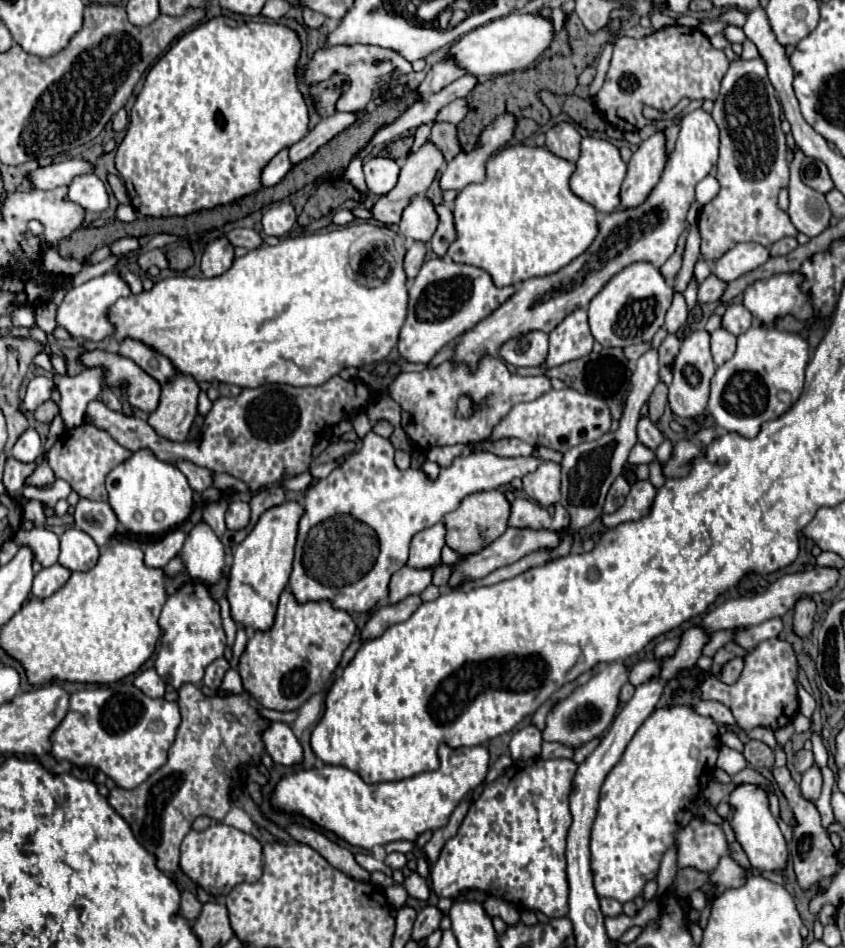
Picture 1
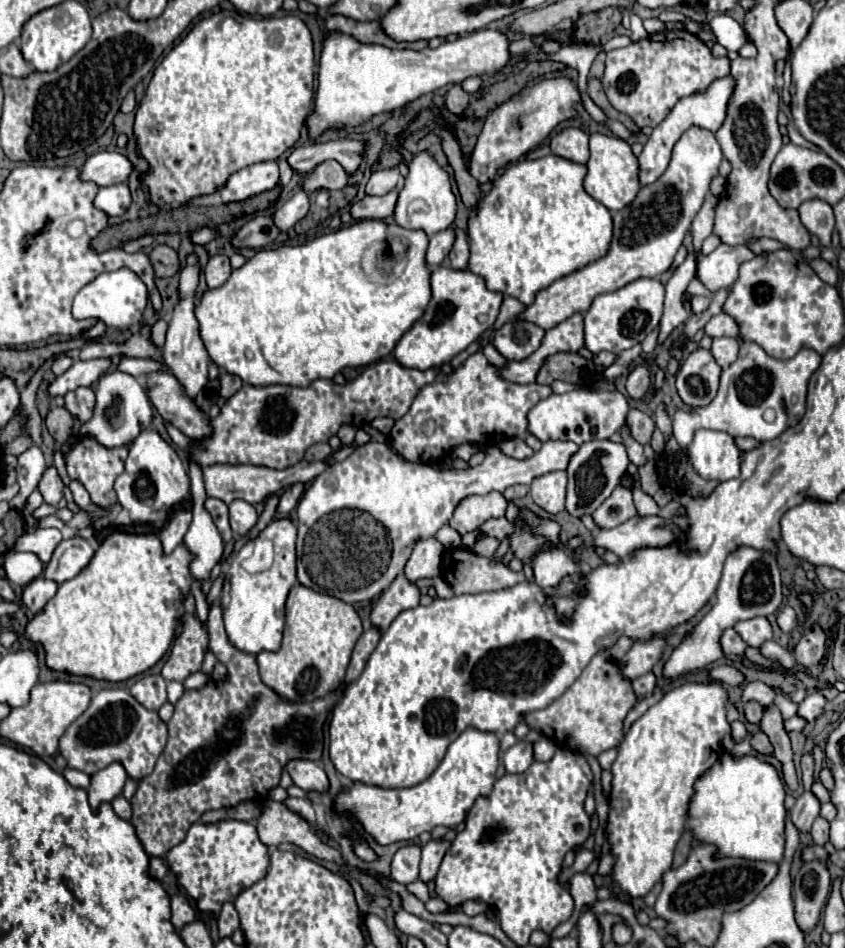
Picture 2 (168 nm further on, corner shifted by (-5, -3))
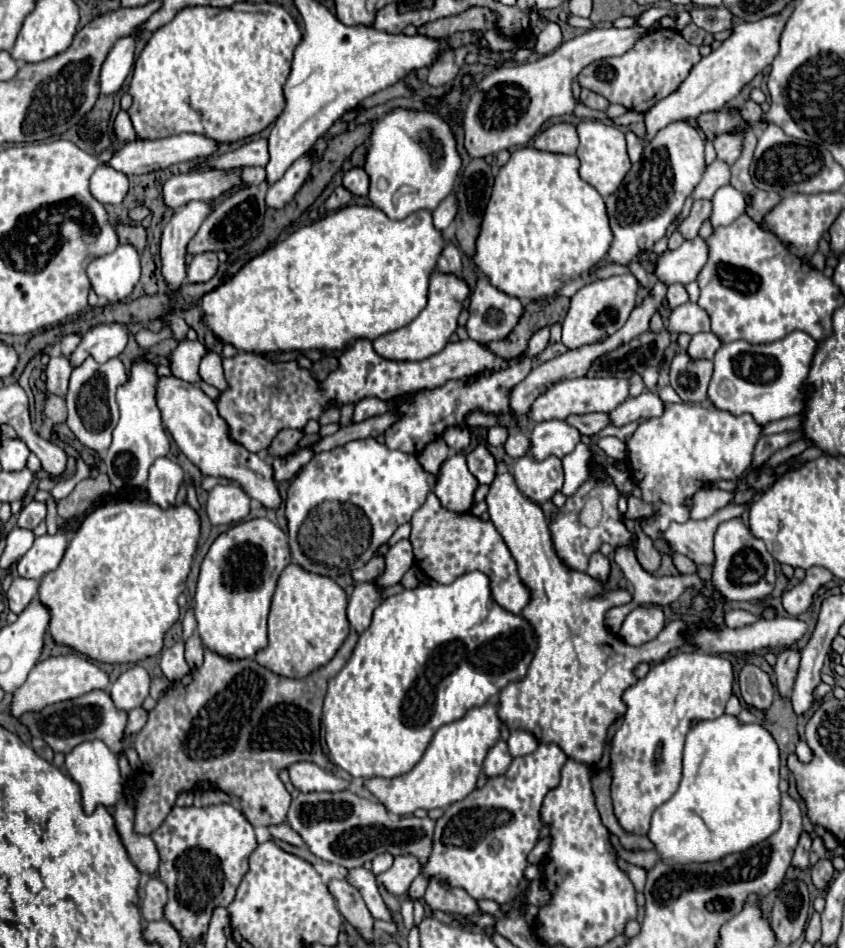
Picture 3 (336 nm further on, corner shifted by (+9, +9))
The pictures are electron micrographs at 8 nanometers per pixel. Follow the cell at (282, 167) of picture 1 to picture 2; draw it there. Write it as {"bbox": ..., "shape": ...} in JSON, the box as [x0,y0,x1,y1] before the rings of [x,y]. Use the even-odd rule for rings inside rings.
{"bbox":[220,162,280,202],"shape":[[[258,162],[234,172],[228,178],[226,186],[222,188],[220,196],[224,202],[240,202],[254,194],[276,188],[278,180],[280,180],[278,162]]]}

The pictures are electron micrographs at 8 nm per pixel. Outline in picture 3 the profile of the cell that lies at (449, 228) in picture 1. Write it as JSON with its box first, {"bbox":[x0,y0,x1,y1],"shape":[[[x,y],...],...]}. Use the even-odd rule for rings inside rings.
{"bbox":[438,244,462,274],"shape":[[[448,244],[438,260],[438,272],[444,272],[444,274],[460,274],[462,272],[462,256],[460,256],[460,250],[452,244]]]}

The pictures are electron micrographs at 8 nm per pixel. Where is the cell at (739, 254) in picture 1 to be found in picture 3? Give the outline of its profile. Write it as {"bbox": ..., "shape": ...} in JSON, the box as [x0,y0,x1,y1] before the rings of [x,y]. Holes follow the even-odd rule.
{"bbox":[654,236,708,286],"shape":[[[696,236],[694,240],[682,242],[682,246],[678,246],[676,250],[664,250],[662,254],[658,254],[654,276],[666,286],[694,282],[698,272],[706,264],[706,258],[708,246],[700,236]]]}

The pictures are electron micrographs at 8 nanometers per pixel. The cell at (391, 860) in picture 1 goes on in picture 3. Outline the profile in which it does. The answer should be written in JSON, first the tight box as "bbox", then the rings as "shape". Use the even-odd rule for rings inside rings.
{"bbox":[372,854,394,876],"shape":[[[378,854],[378,856],[372,860],[372,872],[378,876],[378,874],[382,874],[384,870],[388,870],[388,868],[392,866],[392,862],[394,862],[394,858],[392,858],[390,854]]]}

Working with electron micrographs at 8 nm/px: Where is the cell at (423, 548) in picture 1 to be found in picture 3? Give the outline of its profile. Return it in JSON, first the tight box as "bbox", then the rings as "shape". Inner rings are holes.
{"bbox":[374,540,414,590],"shape":[[[400,540],[398,544],[394,544],[386,556],[384,556],[384,572],[374,580],[376,588],[384,590],[390,586],[400,584],[402,576],[406,574],[406,570],[412,566],[414,562],[414,554],[412,554],[412,546],[408,540]]]}

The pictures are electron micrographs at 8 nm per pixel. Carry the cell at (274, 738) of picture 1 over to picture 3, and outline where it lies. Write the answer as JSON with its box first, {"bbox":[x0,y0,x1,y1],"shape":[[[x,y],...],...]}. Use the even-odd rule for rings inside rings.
{"bbox":[288,762,348,792],"shape":[[[296,762],[288,768],[290,780],[298,792],[338,792],[348,788],[348,780],[334,776],[314,762]]]}

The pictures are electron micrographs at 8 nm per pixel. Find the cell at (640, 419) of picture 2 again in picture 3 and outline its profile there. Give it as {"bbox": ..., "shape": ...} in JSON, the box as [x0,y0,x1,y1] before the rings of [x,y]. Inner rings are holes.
{"bbox":[566,414,610,436],"shape":[[[588,414],[588,416],[568,416],[566,420],[568,424],[572,424],[574,428],[578,428],[584,436],[594,436],[598,434],[602,428],[610,426],[608,414]]]}

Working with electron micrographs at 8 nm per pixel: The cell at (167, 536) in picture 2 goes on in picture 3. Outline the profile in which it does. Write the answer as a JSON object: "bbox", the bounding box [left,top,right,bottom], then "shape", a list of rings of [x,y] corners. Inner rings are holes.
{"bbox":[146,456,184,508],"shape":[[[166,456],[158,458],[152,464],[148,482],[146,482],[148,500],[162,508],[168,508],[170,504],[174,504],[176,492],[178,492],[178,486],[182,484],[182,480],[184,480],[184,472],[176,462],[172,462]]]}

